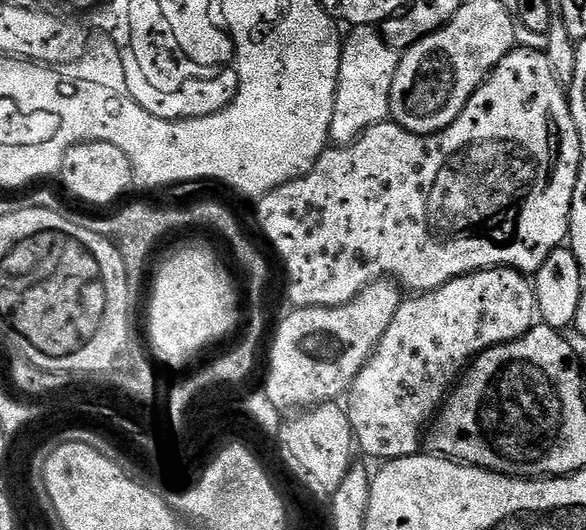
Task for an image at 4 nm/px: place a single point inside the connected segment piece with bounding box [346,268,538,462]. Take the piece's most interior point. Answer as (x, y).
(434, 337)

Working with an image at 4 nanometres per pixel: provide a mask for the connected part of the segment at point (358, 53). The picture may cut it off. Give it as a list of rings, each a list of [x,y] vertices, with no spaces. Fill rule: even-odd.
[[[374,27],[352,28],[341,43],[338,86],[335,92],[334,118],[329,139],[338,146],[350,146],[372,125],[389,119],[390,86],[398,74],[401,53],[395,52]]]

